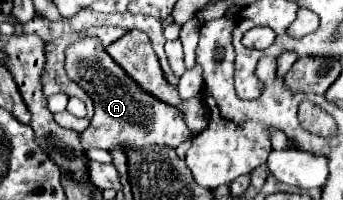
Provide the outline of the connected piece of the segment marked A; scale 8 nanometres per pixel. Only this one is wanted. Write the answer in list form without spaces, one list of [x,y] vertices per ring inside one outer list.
[[[83,36],[65,48],[65,72],[69,80],[79,84],[95,104],[95,116],[85,132],[79,134],[79,140],[85,148],[115,148],[131,144],[135,148],[151,144],[167,144],[177,148],[193,132],[185,126],[183,116],[177,108],[171,108],[147,92],[143,92],[105,52],[99,38]]]

